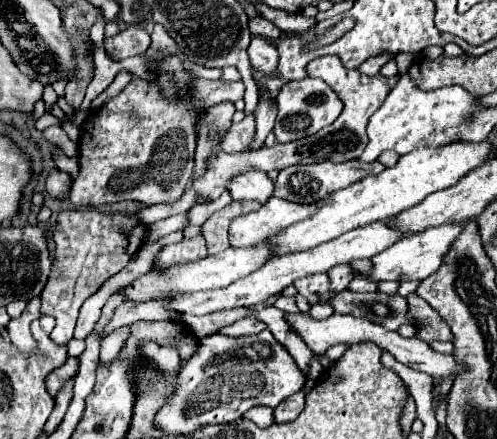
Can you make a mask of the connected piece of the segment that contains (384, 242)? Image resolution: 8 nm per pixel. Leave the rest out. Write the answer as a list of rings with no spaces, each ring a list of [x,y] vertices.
[[[385,220],[381,222],[373,222],[367,224],[363,228],[345,232],[343,236],[329,240],[313,250],[305,250],[305,252],[295,252],[295,254],[287,254],[287,256],[279,256],[279,258],[271,258],[269,262],[265,262],[265,266],[261,266],[259,270],[255,270],[253,274],[239,278],[237,282],[225,286],[225,288],[217,288],[217,290],[205,290],[205,292],[197,292],[197,294],[183,294],[183,296],[175,296],[167,308],[175,310],[179,314],[211,314],[217,310],[231,310],[237,306],[255,306],[263,300],[267,300],[269,296],[279,294],[281,290],[285,290],[287,286],[291,286],[295,280],[309,276],[309,274],[317,274],[317,272],[327,272],[331,266],[341,264],[341,262],[351,262],[355,258],[371,258],[375,254],[379,254],[381,250],[389,248],[393,242],[397,242],[399,238],[403,238],[401,232],[397,232],[395,228],[387,226]]]

